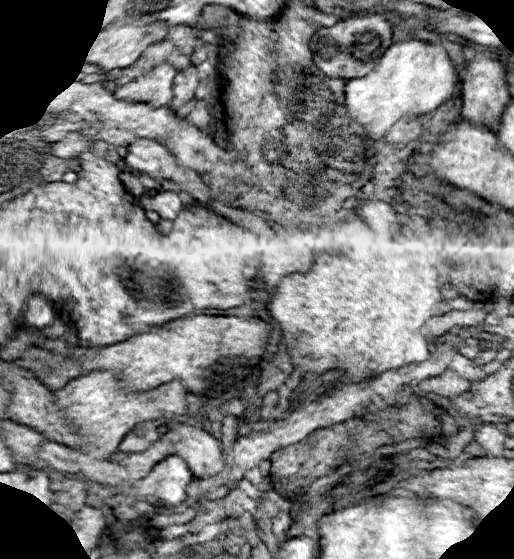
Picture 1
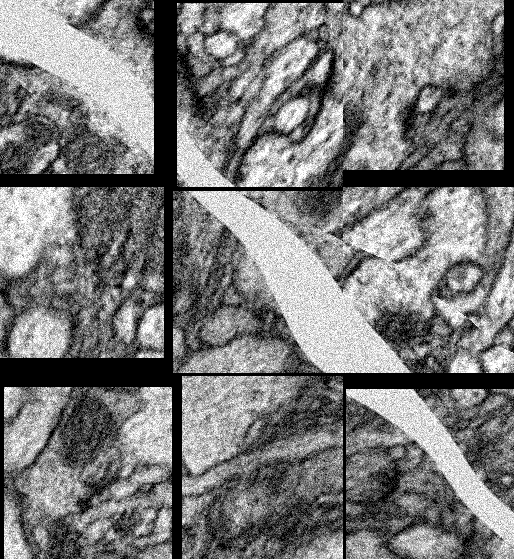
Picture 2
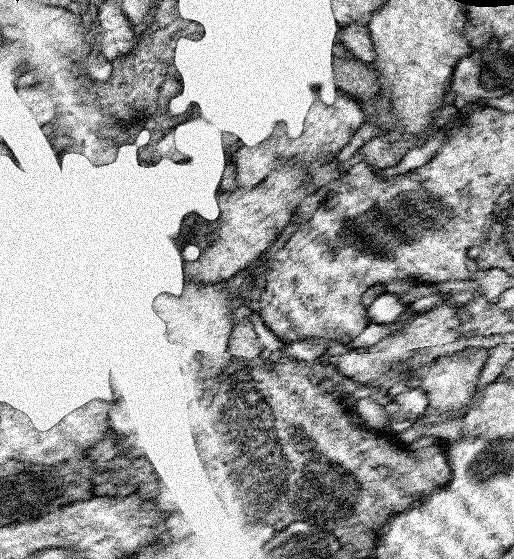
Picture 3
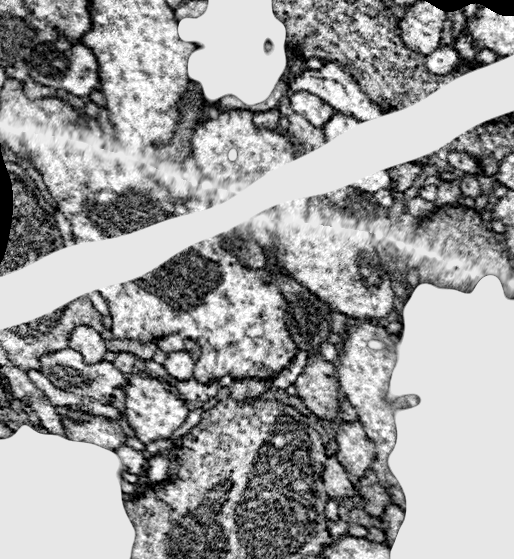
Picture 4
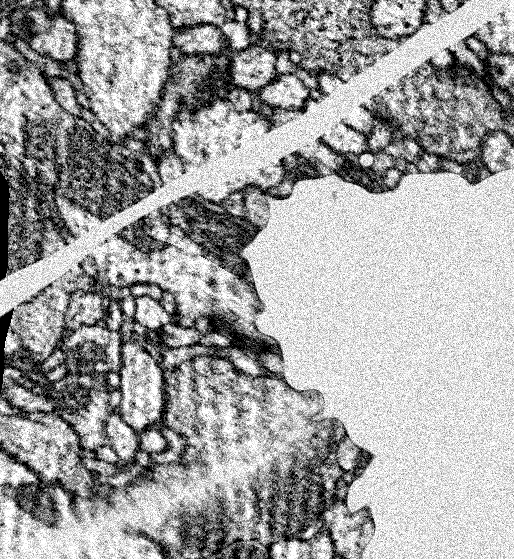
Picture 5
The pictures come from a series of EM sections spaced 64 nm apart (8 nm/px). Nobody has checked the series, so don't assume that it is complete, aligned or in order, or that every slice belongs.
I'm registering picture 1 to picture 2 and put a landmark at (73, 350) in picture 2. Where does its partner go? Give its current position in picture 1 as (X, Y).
(438, 190)

